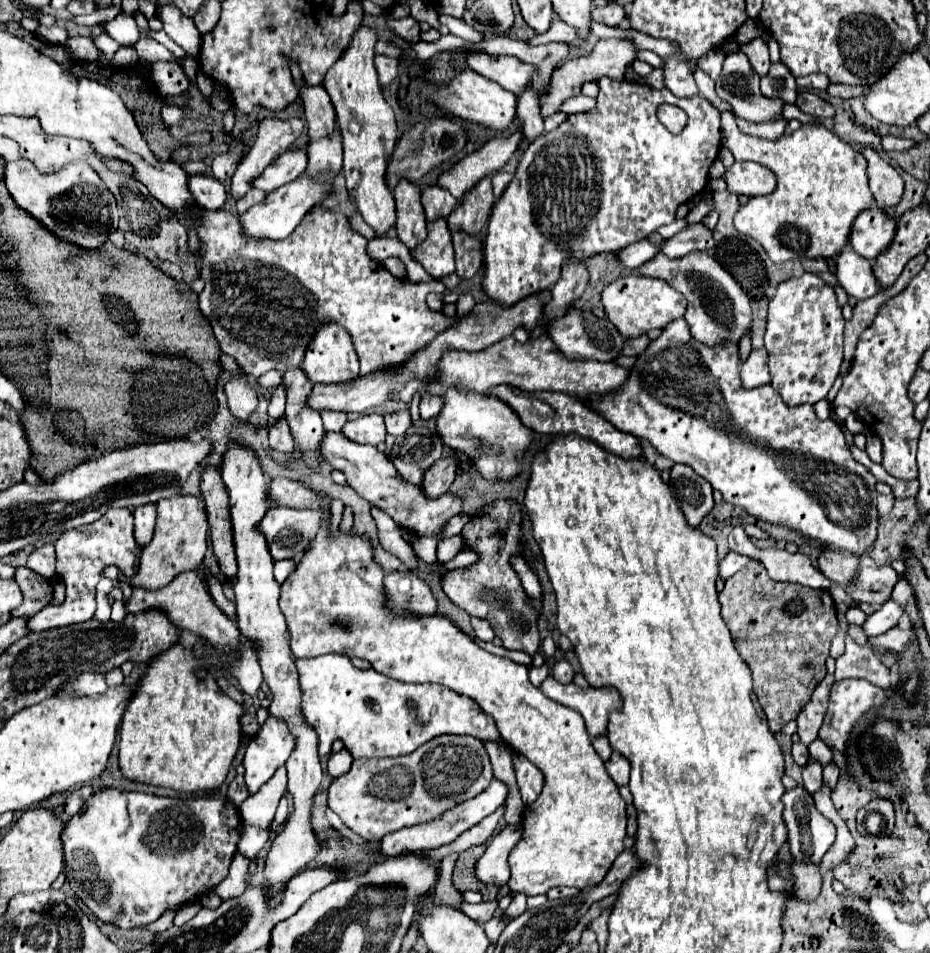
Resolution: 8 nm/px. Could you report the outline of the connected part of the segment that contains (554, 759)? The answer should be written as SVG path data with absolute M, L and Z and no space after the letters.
M288 478L272 480L270 488L276 506L290 508L320 508L324 518L318 532L316 542L310 544L302 562L296 570L284 580L280 610L286 616L290 630L290 650L296 658L314 658L322 654L346 654L348 658L364 658L372 664L374 670L386 674L390 678L402 682L438 682L452 688L458 694L470 696L486 714L490 714L512 750L524 754L544 776L544 788L534 804L530 804L524 812L524 836L510 852L510 868L512 878L508 886L512 892L522 892L526 896L548 894L550 888L558 886L574 886L574 888L590 888L604 880L610 866L624 850L626 836L626 804L618 794L618 786L608 776L604 762L592 748L590 736L586 732L586 724L582 716L550 698L546 698L540 688L534 688L528 680L528 668L516 664L508 658L498 658L482 650L472 638L460 632L450 620L442 616L396 616L386 608L382 580L382 568L372 560L372 544L366 538L358 538L354 534L334 532L328 534L330 524L330 506L322 502L322 496L310 492L298 482Z

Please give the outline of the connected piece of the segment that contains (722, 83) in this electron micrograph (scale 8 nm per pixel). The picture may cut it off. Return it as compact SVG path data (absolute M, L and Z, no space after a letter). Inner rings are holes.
M732 52L724 60L724 68L720 78L716 80L716 94L730 104L734 116L746 120L746 122L772 122L782 114L784 102L782 100L770 100L762 96L760 92L760 76L750 68L748 58L742 52Z

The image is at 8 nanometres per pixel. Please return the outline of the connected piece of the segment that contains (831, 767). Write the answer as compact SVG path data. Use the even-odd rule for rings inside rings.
M832 763L823 768L822 776L823 782L827 784L831 790L834 790L837 780L840 775L840 769L836 766L836 764Z

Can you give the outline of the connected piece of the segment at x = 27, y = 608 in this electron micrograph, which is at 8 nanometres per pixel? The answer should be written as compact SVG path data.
M22 566L16 570L16 578L14 578L22 590L24 596L24 604L20 608L16 608L16 612L12 612L12 616L34 616L36 612L40 612L44 606L50 604L52 600L52 584L48 580L44 580L40 574L32 572L30 568Z

